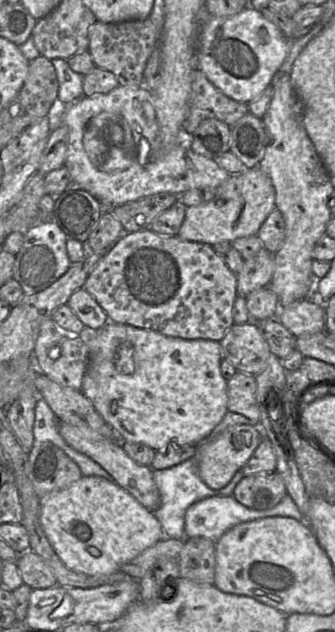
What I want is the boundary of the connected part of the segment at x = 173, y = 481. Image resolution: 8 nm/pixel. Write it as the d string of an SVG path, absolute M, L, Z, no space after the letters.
M195 457L167 469L153 470L152 474L161 499L160 506L154 511L154 515L160 521L165 537L174 539L185 538L185 513L190 505L214 495L233 496L236 485L245 476L243 470L240 469L224 488L211 489L200 478L198 461Z

